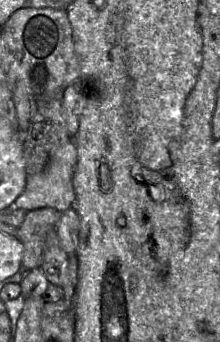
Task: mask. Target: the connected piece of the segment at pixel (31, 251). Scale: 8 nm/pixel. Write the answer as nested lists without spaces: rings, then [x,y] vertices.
[[[50,207],[26,212],[17,233],[17,238],[23,244],[23,271],[40,268],[46,236],[51,229],[56,229],[61,213]]]

